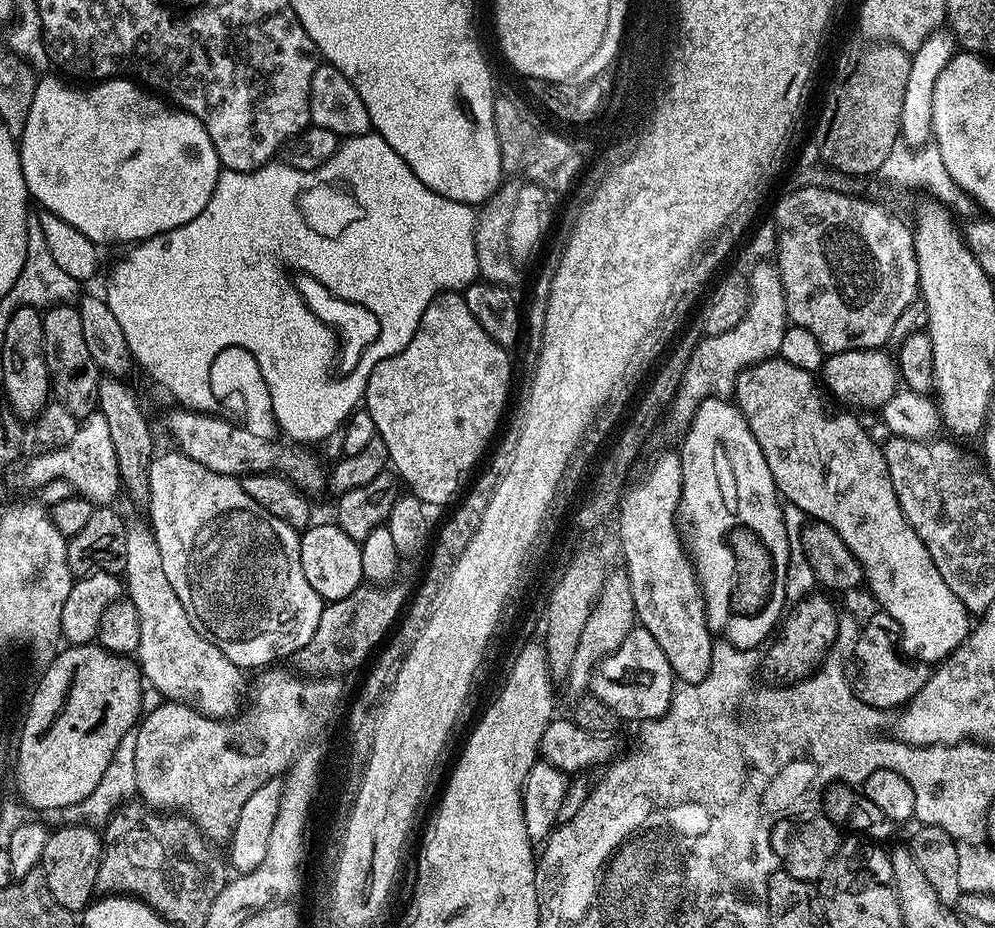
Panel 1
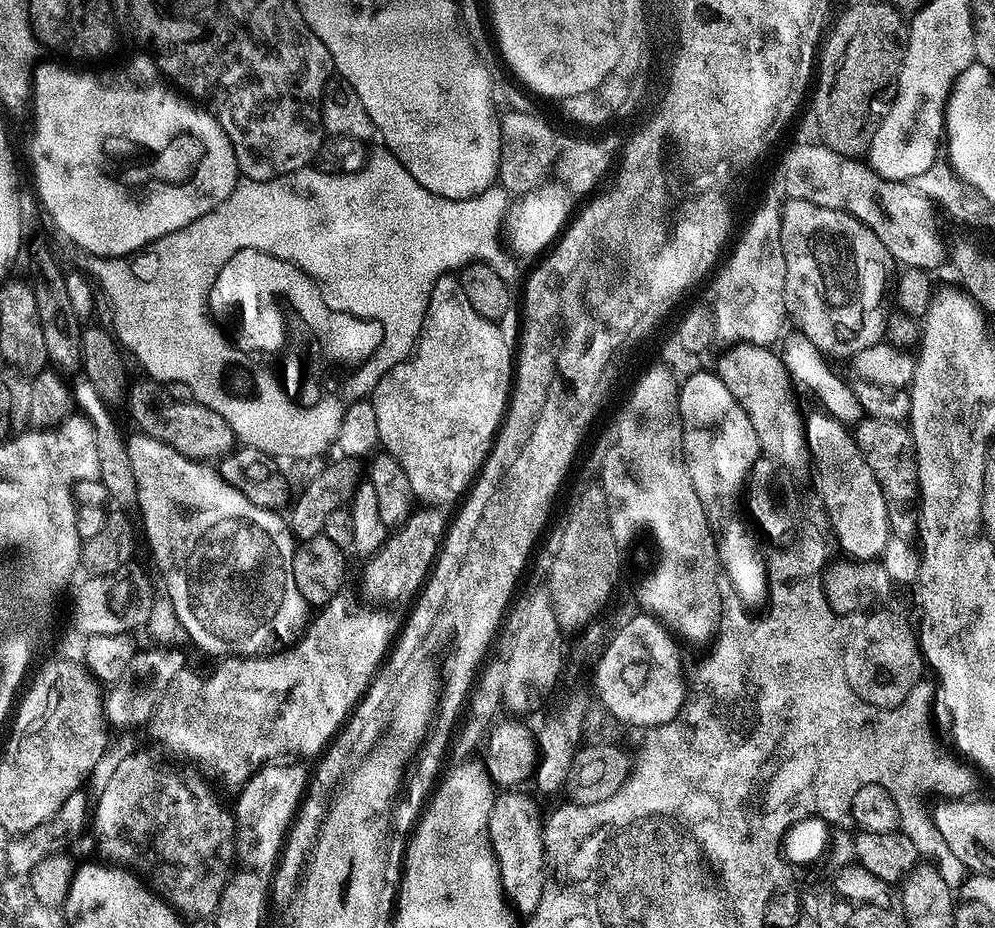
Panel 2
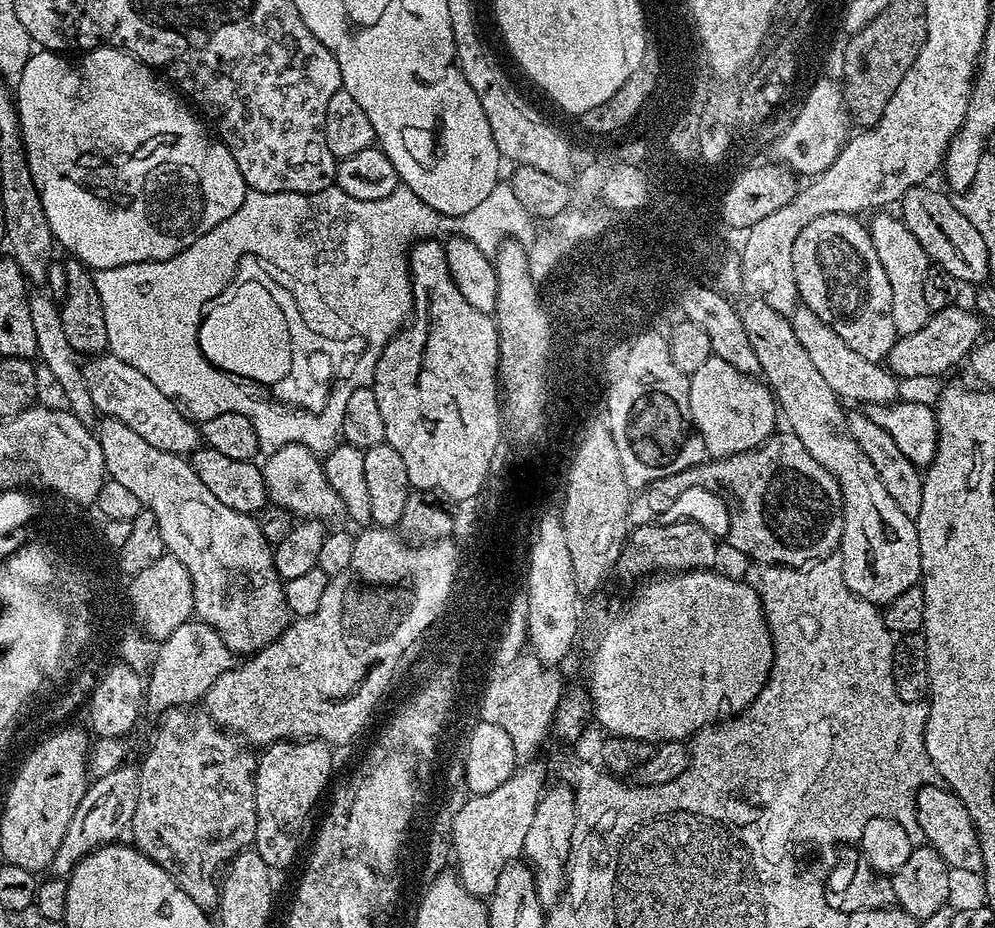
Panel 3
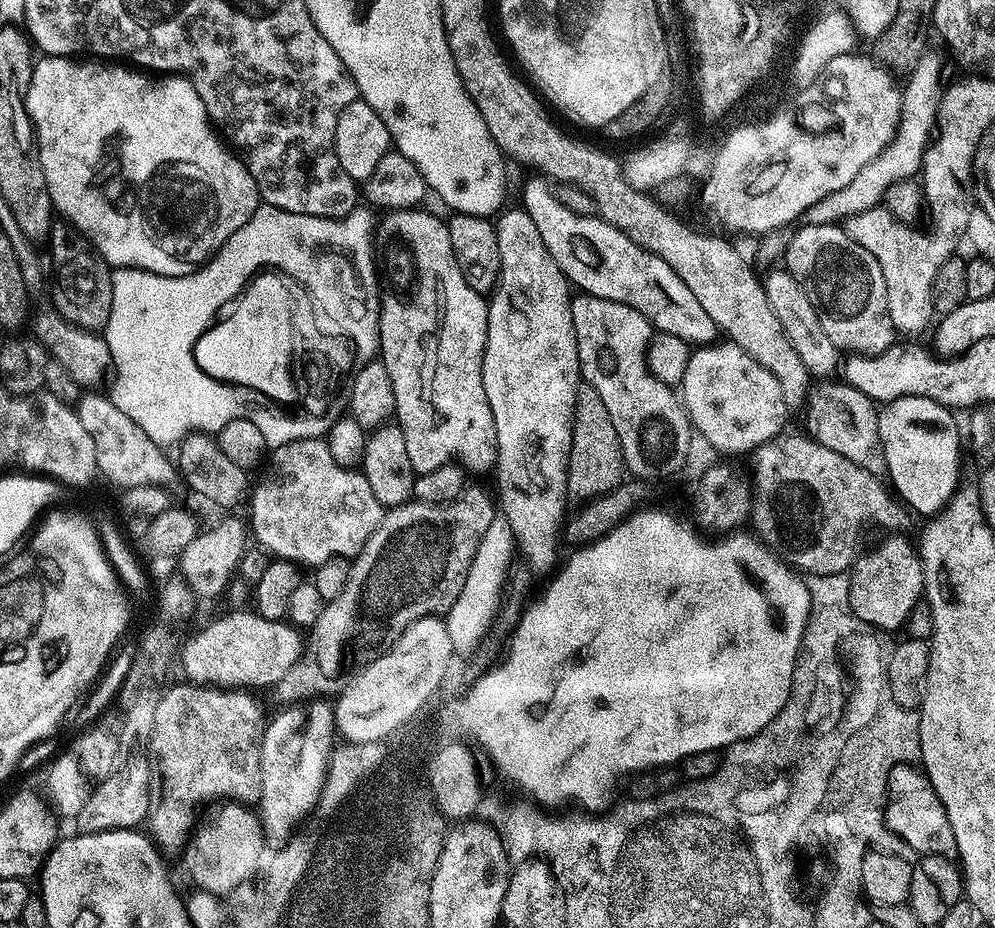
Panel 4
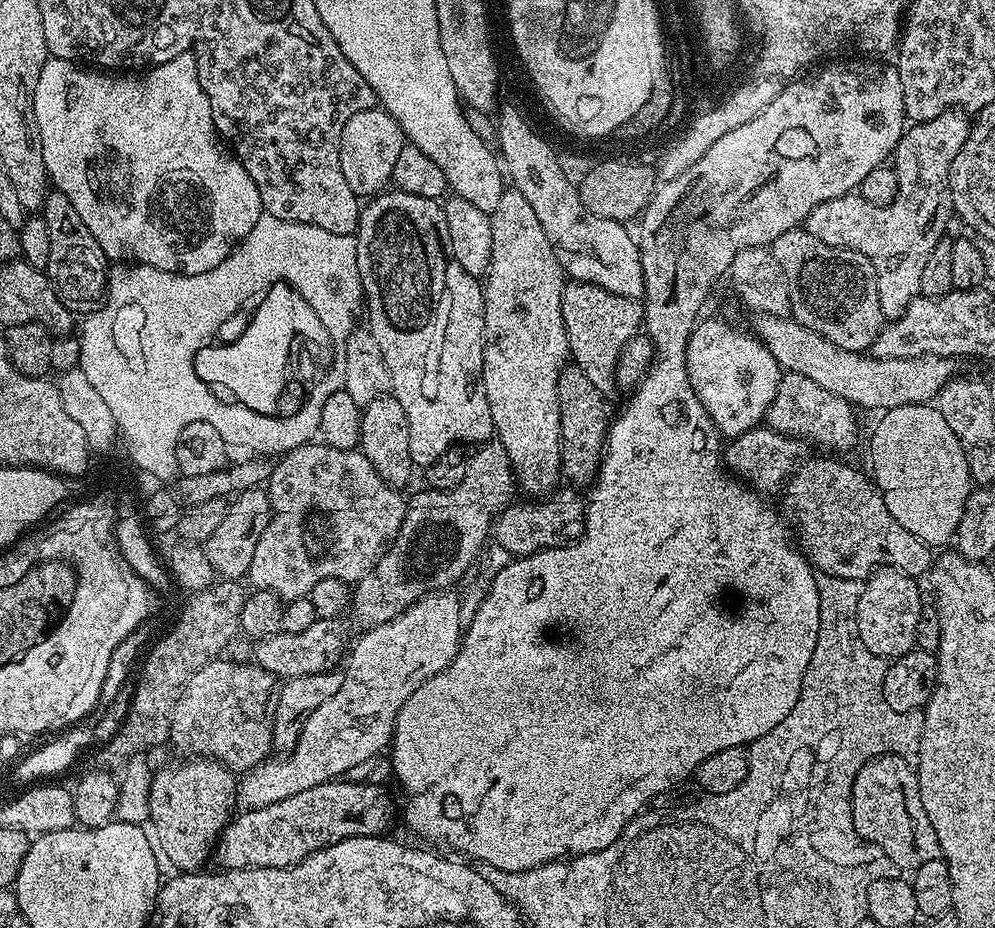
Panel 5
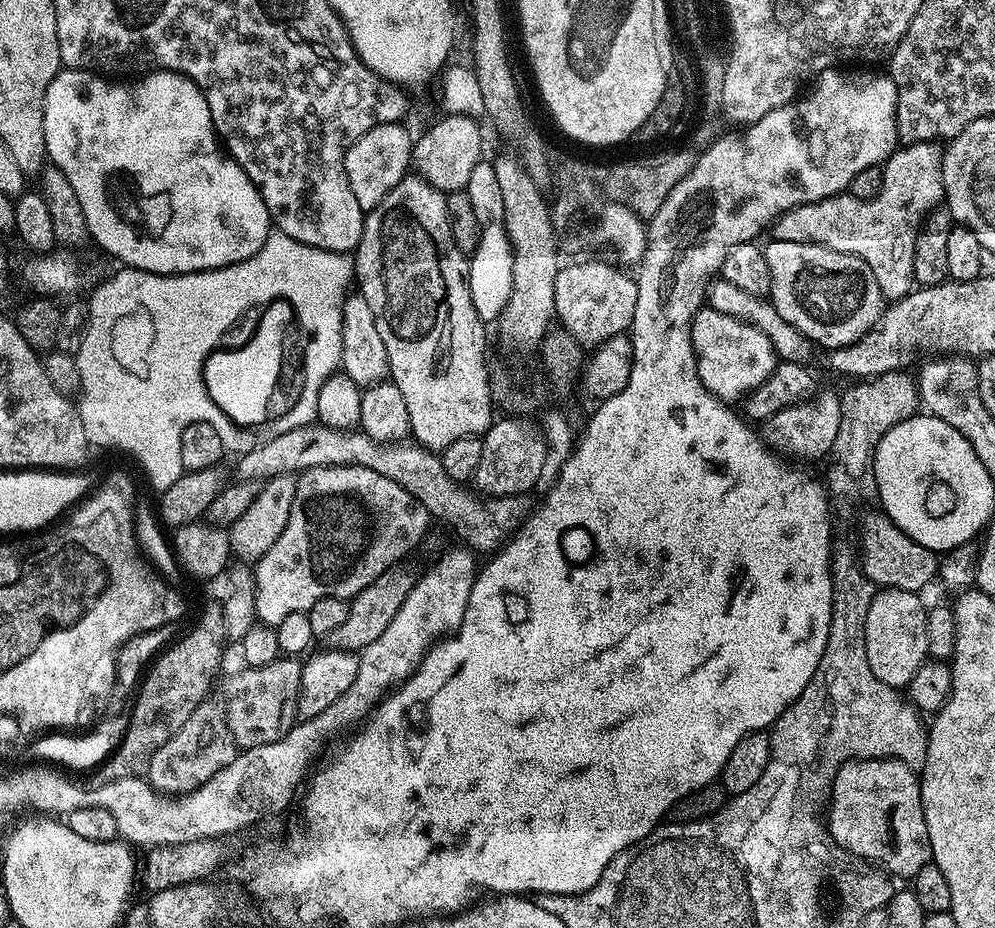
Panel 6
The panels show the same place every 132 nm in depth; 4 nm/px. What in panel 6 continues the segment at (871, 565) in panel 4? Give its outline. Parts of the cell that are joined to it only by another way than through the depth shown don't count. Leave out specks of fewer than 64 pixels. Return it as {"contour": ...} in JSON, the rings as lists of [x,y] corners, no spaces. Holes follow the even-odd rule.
{"contour":[[[897,588],[877,591],[866,612],[866,662],[874,670],[874,678],[897,690],[907,689],[924,661],[929,659],[927,642],[927,614],[929,609],[915,592]]]}

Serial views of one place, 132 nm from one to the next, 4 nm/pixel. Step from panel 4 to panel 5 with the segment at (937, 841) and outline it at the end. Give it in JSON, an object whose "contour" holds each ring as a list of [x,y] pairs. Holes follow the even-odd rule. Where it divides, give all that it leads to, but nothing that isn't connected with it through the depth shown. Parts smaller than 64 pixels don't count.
{"contour":[[[879,756],[874,758],[862,768],[859,774],[857,774],[852,787],[852,818],[850,821],[851,827],[855,828],[857,836],[866,834],[866,826],[914,826],[914,840],[928,840],[928,850],[932,852],[932,846],[934,846],[934,860],[941,859],[940,843],[938,842],[938,834],[934,834],[934,826],[930,826],[930,818],[926,818],[926,806],[922,806],[922,794],[920,793],[920,783],[916,777],[916,769],[907,760],[903,760],[900,756]]]}

